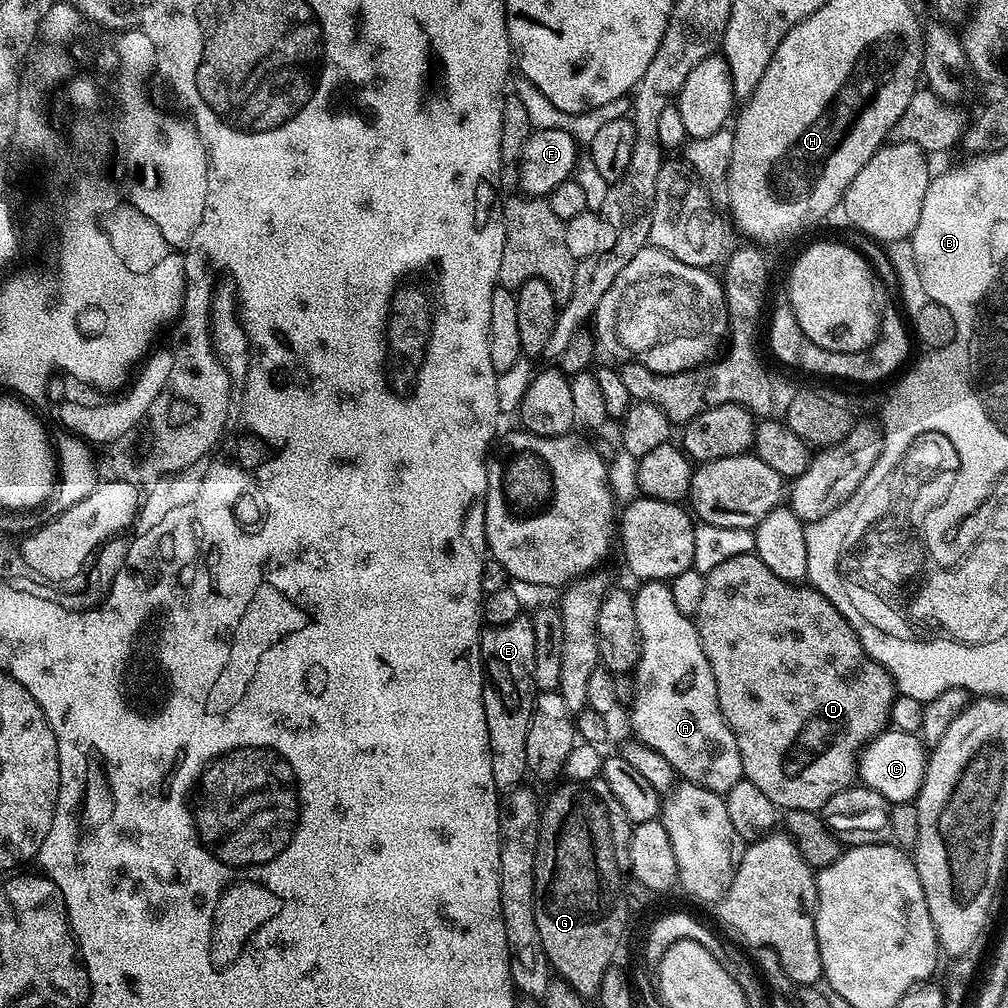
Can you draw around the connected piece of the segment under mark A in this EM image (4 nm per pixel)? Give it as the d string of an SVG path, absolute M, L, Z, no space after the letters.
M649 580L641 583L639 587L640 589L635 589L634 592L634 618L638 622L640 657L634 669L632 699L630 701L630 707L632 707L632 709L628 712L628 720L632 723L632 732L636 735L633 737L650 750L662 754L662 758L666 758L666 762L670 762L670 766L674 766L677 777L683 778L689 784L696 784L699 788L726 794L743 777L742 758L738 750L738 742L734 738L734 734L730 730L730 726L726 722L726 718L720 709L720 703L718 702L718 686L714 682L714 674L710 670L710 662L706 662L706 654L702 650L702 642L698 638L698 630L696 629L693 617L682 614L682 610L678 610L678 602L674 602L674 594L672 593L671 587L669 587L665 581Z

